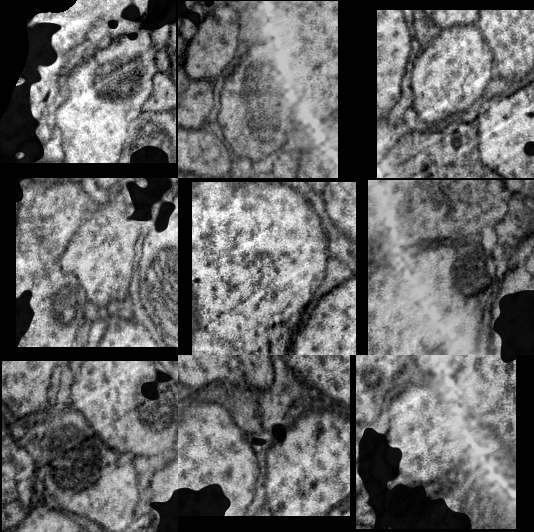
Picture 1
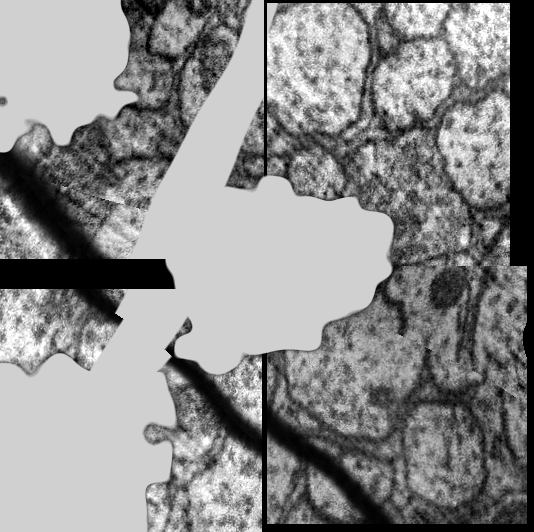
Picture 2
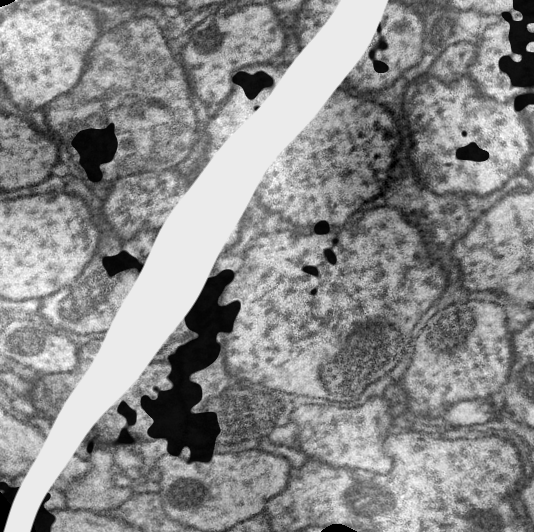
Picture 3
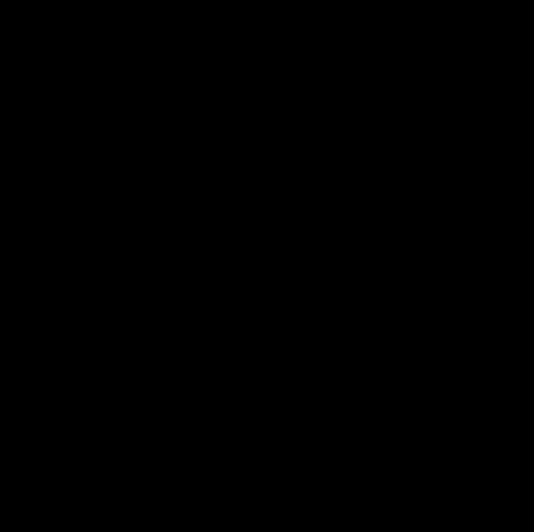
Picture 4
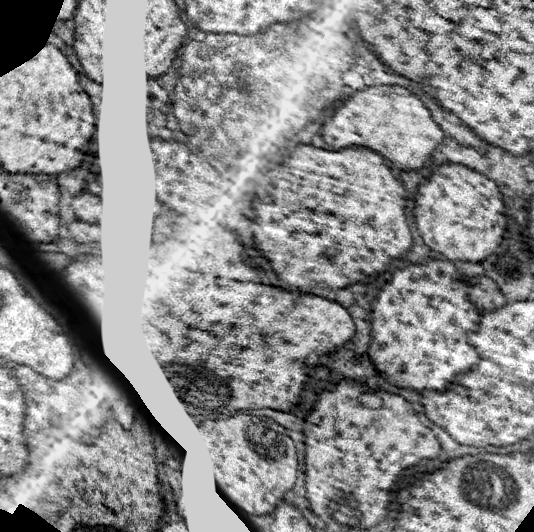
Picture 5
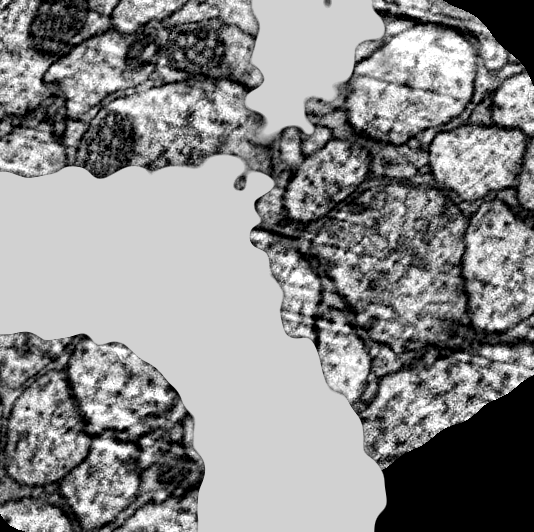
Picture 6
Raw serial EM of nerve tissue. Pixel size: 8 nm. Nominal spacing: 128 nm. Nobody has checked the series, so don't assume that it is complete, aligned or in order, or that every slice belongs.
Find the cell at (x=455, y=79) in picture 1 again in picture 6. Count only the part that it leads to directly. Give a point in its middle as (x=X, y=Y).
(x=472, y=162)

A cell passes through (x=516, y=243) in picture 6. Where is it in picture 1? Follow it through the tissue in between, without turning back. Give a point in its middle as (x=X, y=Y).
(x=528, y=136)

